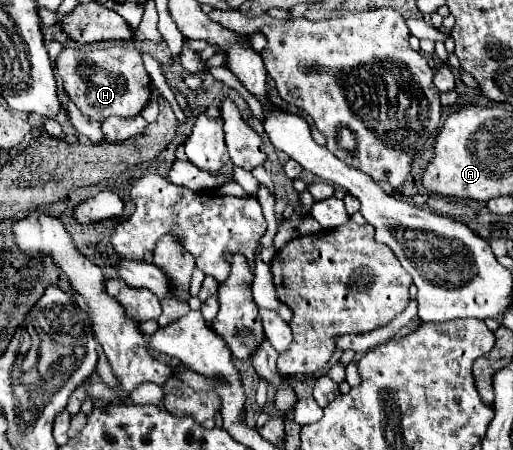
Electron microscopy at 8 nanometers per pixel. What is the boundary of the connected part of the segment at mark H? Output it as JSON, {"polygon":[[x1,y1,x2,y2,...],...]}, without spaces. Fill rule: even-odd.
{"polygon":[[134,44,106,46,102,50,96,50,96,54,76,48,64,48,64,52,56,60,56,68,62,78,64,92,72,98,72,102,84,116,96,122,104,122,108,116,132,118,140,114,152,94,150,76,144,70,140,50]]}

